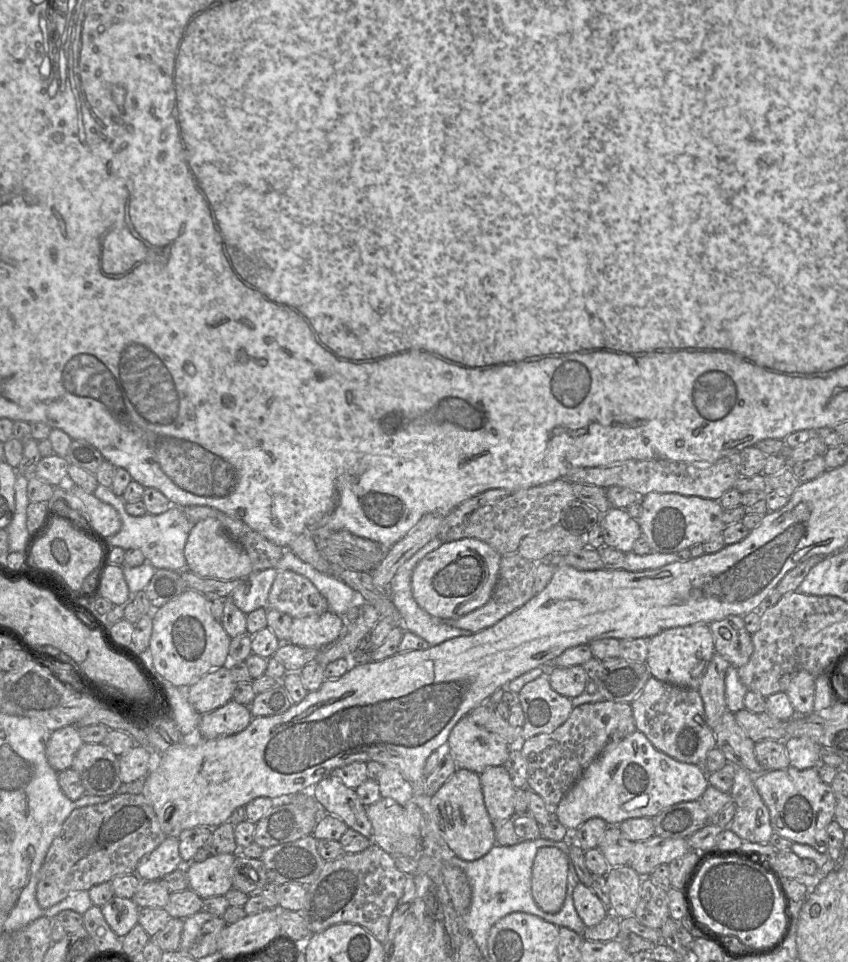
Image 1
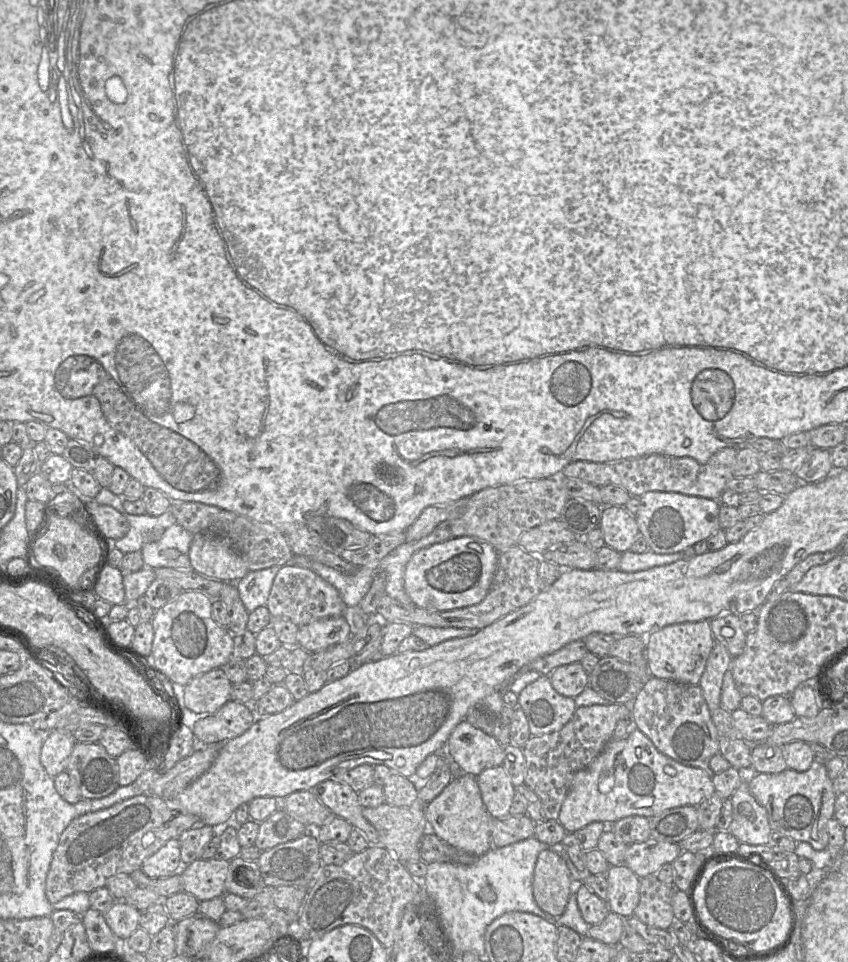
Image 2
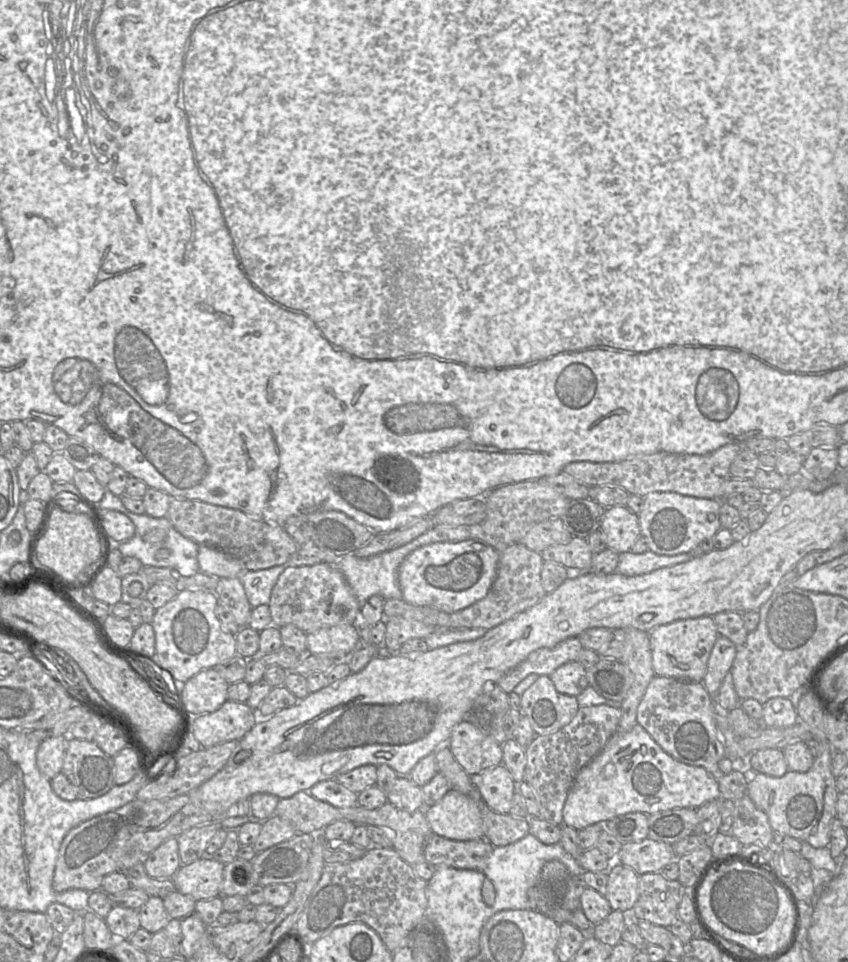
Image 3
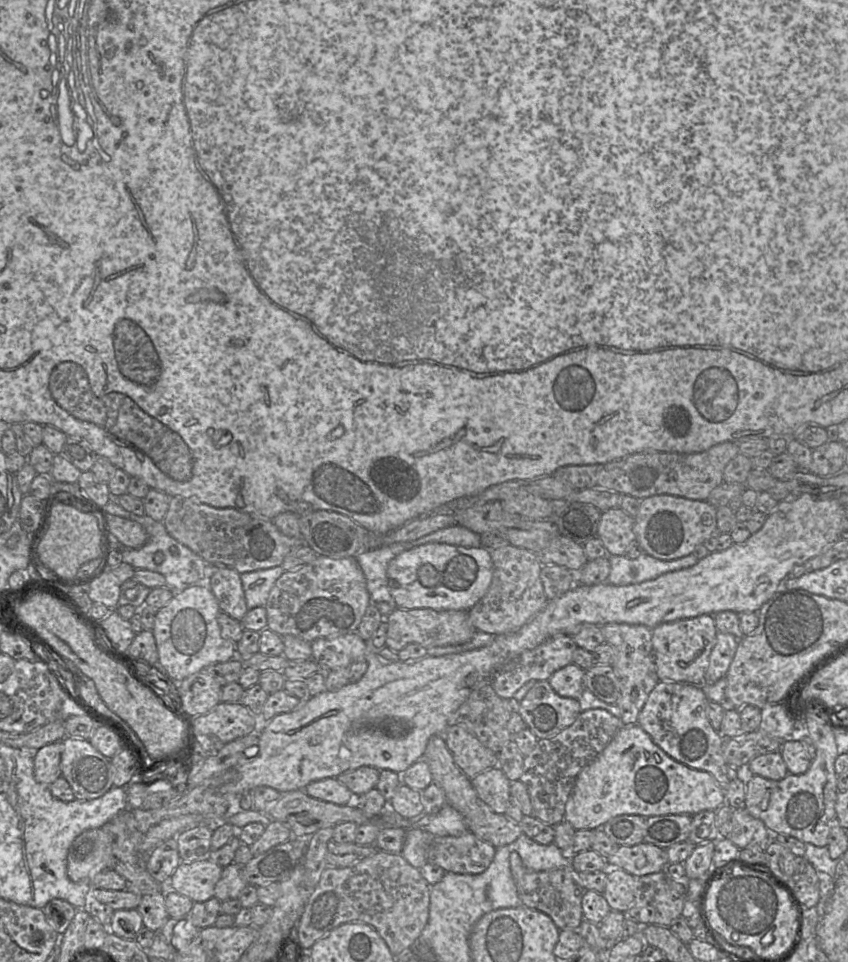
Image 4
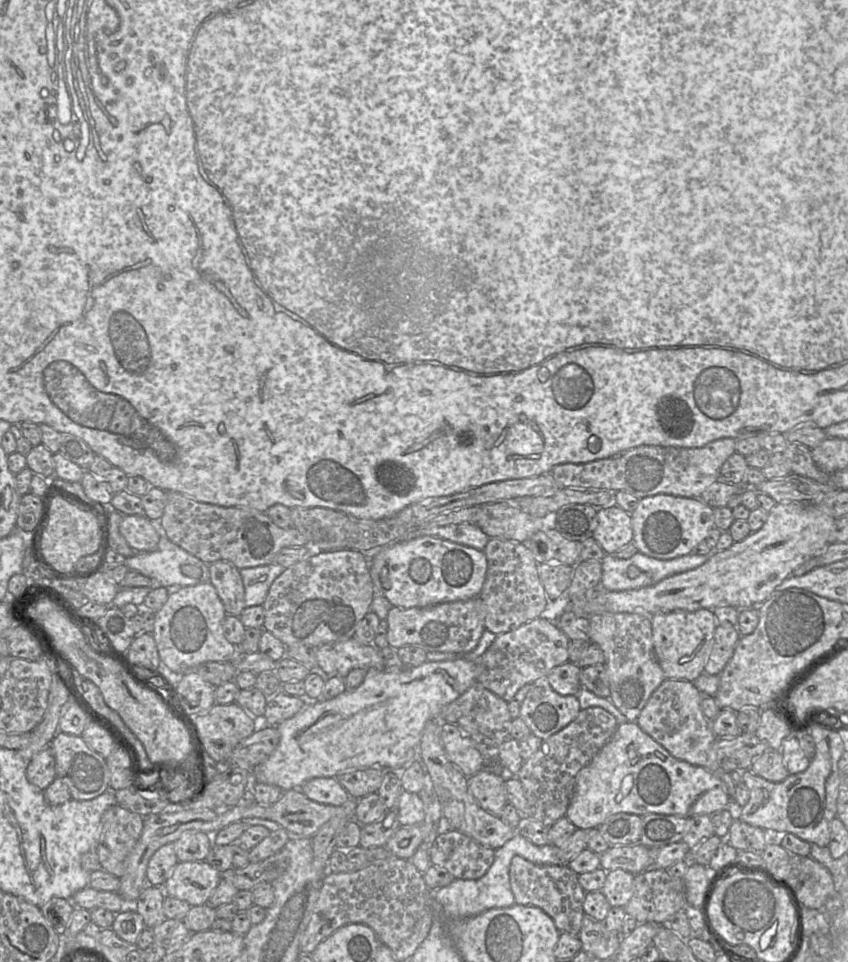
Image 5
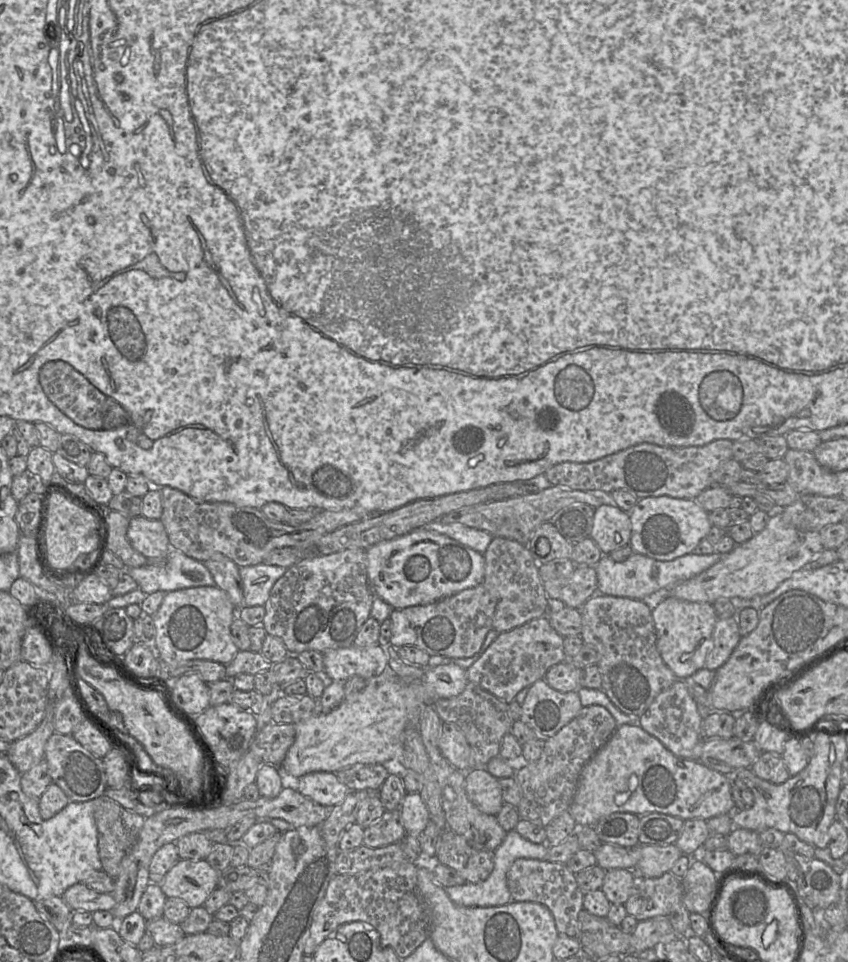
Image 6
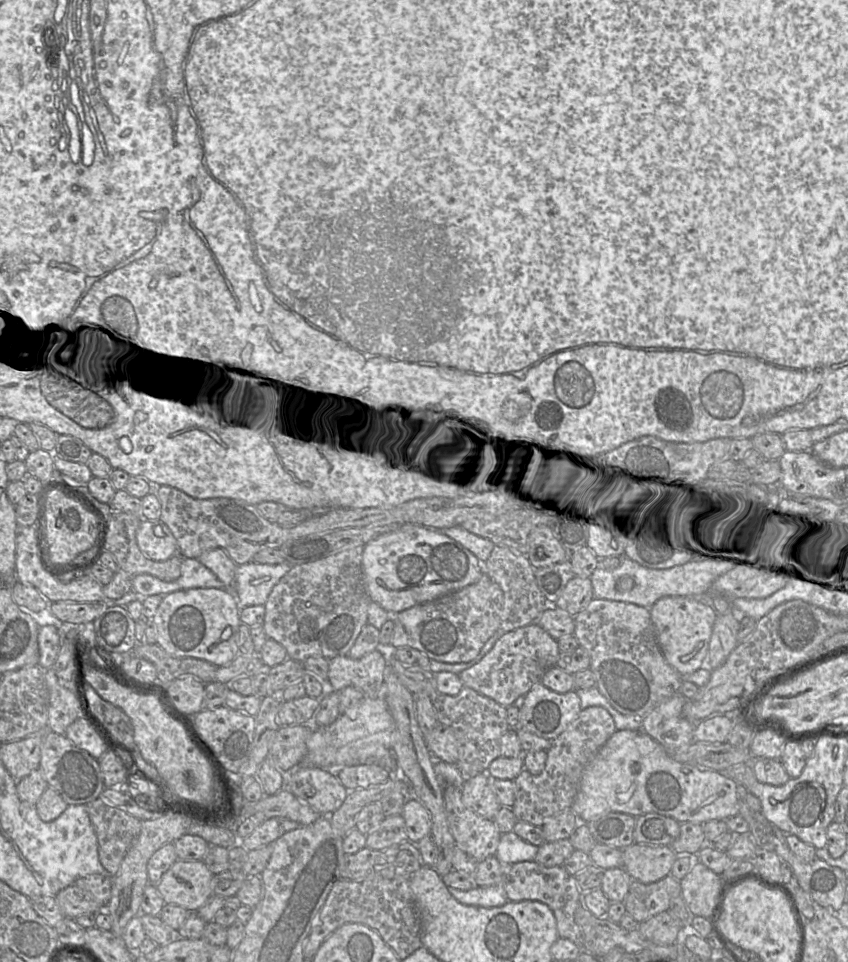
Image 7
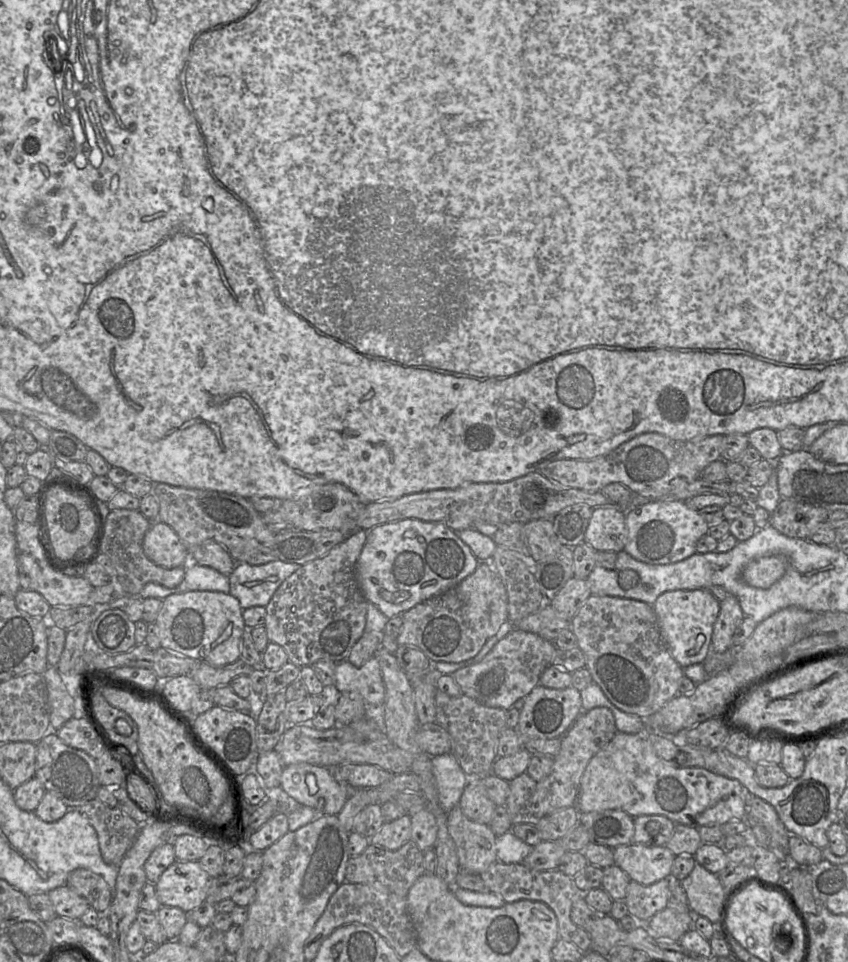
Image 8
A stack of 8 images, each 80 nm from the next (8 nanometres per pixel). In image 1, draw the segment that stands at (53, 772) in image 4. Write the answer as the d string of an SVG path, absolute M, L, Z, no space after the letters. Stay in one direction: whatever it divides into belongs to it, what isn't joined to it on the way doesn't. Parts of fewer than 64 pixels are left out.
M76 725L52 731L46 746L48 763L57 772L72 767L74 757L83 743Z

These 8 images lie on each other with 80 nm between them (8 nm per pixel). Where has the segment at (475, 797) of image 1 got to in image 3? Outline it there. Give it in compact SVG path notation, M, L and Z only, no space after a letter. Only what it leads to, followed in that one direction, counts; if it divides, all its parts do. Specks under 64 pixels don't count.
M450 789L435 805L425 808L426 819L434 834L454 840L484 839L479 798Z

